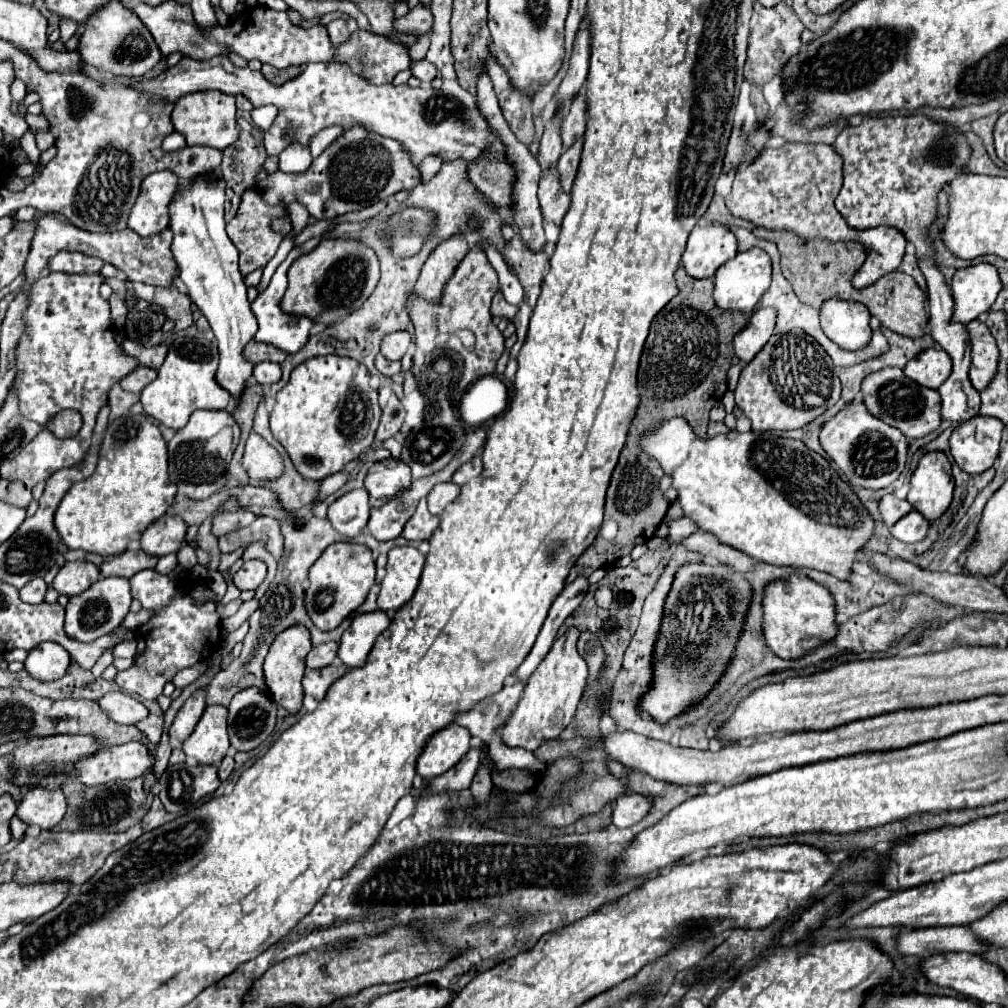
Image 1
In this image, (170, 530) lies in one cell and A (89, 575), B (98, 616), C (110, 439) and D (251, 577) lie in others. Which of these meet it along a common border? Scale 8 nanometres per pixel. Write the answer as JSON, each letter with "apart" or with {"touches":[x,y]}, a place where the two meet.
{"A":"apart","B":"apart","C":{"touches":[150,524]},"D":"apart"}

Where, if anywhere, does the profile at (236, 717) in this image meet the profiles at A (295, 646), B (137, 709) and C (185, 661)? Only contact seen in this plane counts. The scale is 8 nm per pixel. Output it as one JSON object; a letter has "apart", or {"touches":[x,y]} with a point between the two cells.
{"A":{"touches":[272,699]},"B":"apart","C":"apart"}

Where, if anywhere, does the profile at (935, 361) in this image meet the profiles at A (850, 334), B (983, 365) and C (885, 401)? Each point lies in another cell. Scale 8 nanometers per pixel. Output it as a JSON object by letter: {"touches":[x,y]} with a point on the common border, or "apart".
{"A":"apart","B":"apart","C":{"touches":[916,381]}}

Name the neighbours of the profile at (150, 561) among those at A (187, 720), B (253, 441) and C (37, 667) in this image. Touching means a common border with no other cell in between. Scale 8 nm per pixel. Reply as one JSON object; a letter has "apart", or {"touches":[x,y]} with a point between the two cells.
{"A":"apart","B":"apart","C":"apart"}

